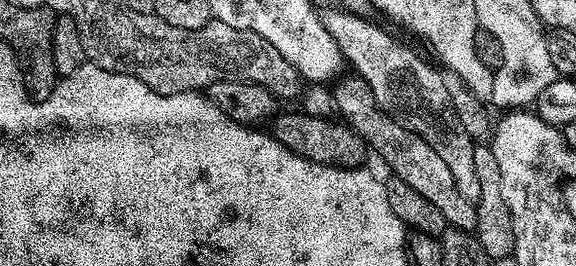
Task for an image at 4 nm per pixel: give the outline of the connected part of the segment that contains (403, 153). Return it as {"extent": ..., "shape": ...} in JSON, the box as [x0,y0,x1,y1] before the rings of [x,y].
{"extent":[333,74,475,232],"shape":[[[350,74],[339,85],[334,85],[333,93],[336,100],[336,113],[351,127],[361,134],[372,153],[375,152],[392,168],[394,179],[413,186],[417,194],[422,194],[441,214],[445,214],[448,225],[453,228],[463,228],[467,232],[475,230],[475,204],[464,198],[453,182],[453,174],[449,165],[444,162],[429,142],[411,131],[406,124],[399,123],[394,115],[382,112],[373,98],[373,90],[357,74]]]}

